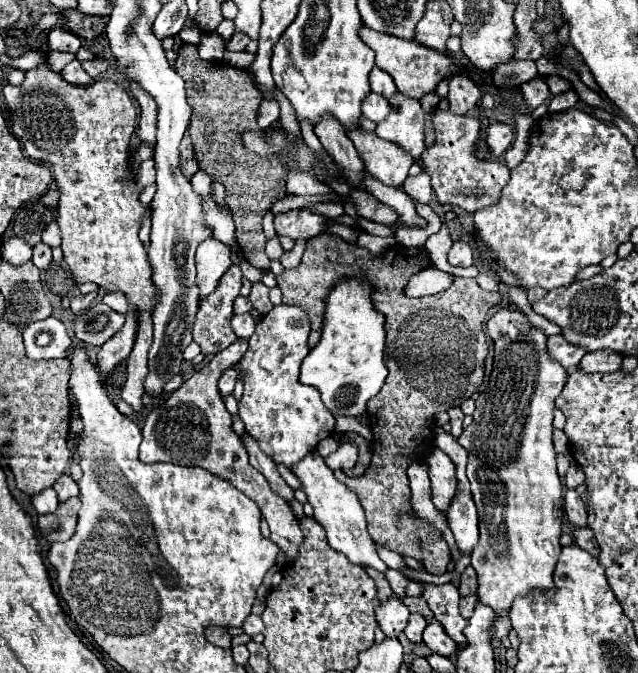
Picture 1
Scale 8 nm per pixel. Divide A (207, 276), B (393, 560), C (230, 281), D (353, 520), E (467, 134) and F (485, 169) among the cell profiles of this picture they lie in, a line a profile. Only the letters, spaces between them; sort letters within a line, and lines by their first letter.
A
B
C
D
E F

